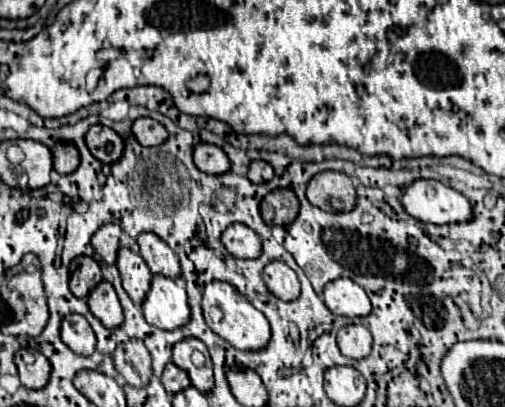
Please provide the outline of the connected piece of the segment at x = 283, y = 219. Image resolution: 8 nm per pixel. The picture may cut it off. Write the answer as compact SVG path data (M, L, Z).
M274 189L262 199L260 211L264 223L270 227L290 225L300 211L300 203L292 189Z

